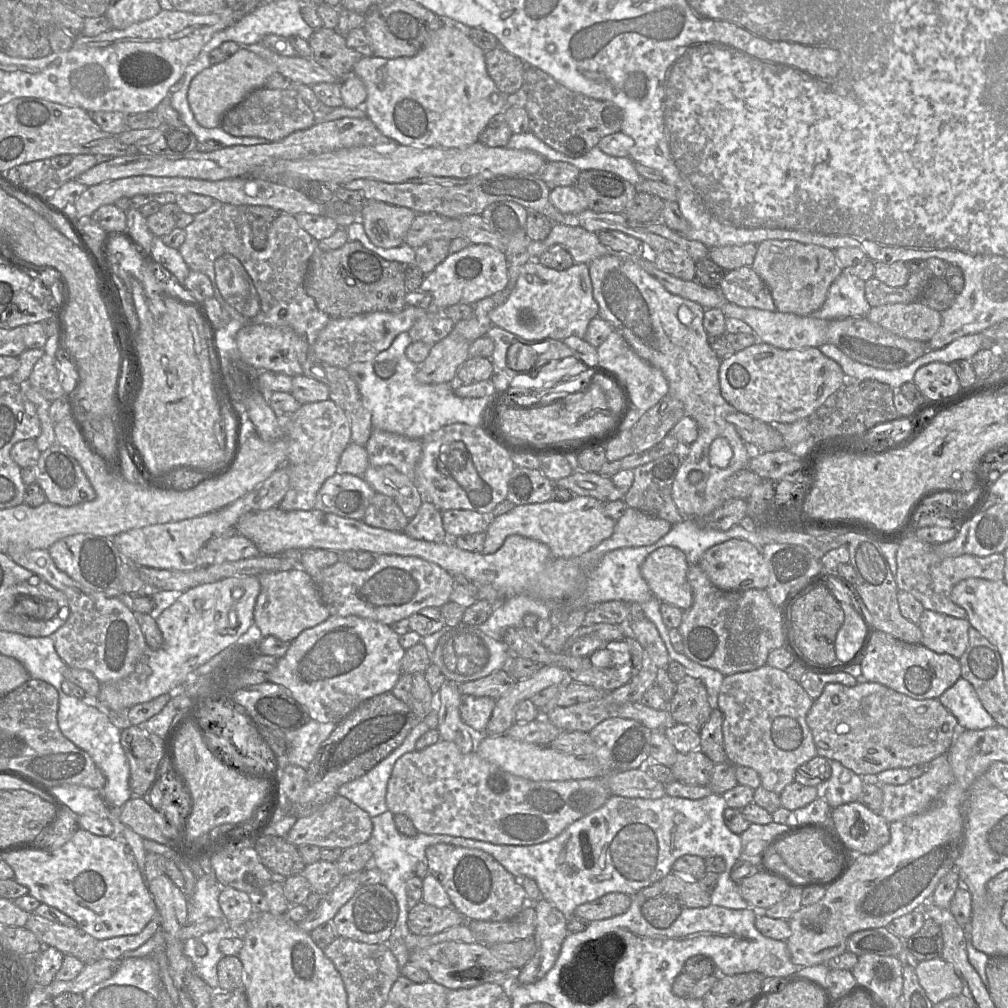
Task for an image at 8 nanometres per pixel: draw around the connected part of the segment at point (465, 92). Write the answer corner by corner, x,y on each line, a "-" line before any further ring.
444,19
444,25
438,29
425,47
412,57
399,57
395,59
386,59
376,56
363,56
354,66
352,74
359,77
367,90
367,99
364,103
364,110
367,117
375,124
377,129
386,137
402,146
411,146
415,148
458,148
467,147
476,143
481,132
485,129
489,121
497,114
504,112
507,107
507,96
501,92
491,79
487,72
485,62
485,52
473,43
469,34
464,33
453,25
455,20

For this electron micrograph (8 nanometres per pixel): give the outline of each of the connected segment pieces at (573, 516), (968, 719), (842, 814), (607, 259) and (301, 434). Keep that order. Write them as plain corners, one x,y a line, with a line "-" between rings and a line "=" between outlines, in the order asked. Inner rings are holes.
575,496
567,502
549,500
515,506
510,512
493,517
481,553
497,552
507,537
517,534
546,544
555,558
579,557
613,534
616,521
606,514
604,504
591,496
=
963,677
945,690
938,700
956,717
961,730
981,730
997,725
994,718
983,707
973,686
=
860,801
845,803
832,809
829,821
838,834
842,850
852,859
855,854
872,854
890,840
889,822
879,812
870,810
=
609,254
593,260
589,264
589,272
593,296
599,305
598,316
609,322
642,359
663,372
669,383
668,394
683,402
685,416
692,417
698,425
697,439
689,448
683,450
683,460
673,483
672,498
684,517
704,517
726,501
728,479
739,470
748,468
752,457
752,449
740,437
735,426
727,421
727,415
736,412
737,409
723,398
720,391
721,360
710,347
709,335
703,326
705,308
696,302
670,293
633,258
-
716,438
725,438
733,451
730,464
723,469
713,467
709,460
710,446
-
695,470
703,472
705,478
693,485
689,481
689,474
=
330,399
302,404
289,416
288,441
289,489
278,507
283,511
313,510
318,491
328,478
337,473
341,454
351,442
349,418
344,410

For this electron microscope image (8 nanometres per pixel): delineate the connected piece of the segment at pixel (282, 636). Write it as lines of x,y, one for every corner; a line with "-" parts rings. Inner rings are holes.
300,566
258,577
261,590
254,608
254,623
263,637
275,636
282,641
291,642
303,630
315,627
330,616
314,579

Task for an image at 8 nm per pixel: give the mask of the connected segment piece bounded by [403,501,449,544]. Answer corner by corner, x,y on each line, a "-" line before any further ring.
427,501
422,502
418,512
403,532
413,539
437,544
449,539
443,528
442,512

